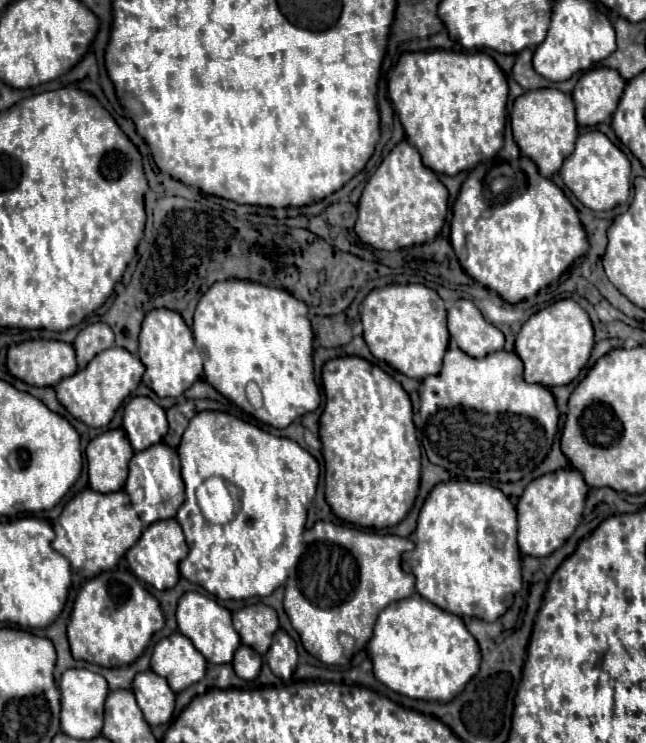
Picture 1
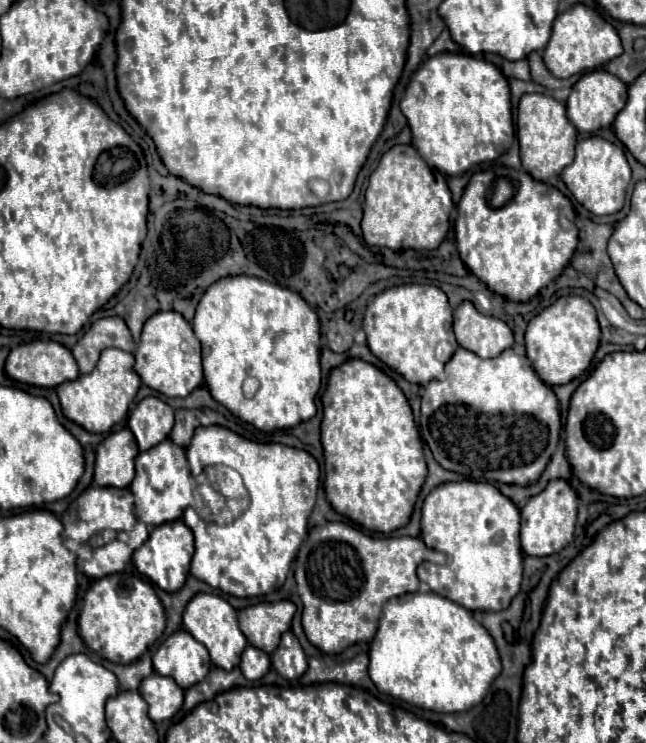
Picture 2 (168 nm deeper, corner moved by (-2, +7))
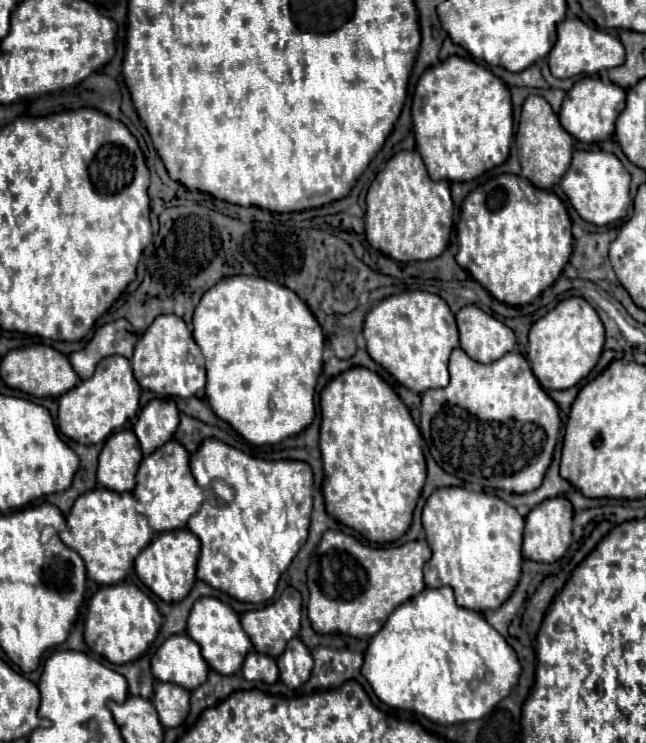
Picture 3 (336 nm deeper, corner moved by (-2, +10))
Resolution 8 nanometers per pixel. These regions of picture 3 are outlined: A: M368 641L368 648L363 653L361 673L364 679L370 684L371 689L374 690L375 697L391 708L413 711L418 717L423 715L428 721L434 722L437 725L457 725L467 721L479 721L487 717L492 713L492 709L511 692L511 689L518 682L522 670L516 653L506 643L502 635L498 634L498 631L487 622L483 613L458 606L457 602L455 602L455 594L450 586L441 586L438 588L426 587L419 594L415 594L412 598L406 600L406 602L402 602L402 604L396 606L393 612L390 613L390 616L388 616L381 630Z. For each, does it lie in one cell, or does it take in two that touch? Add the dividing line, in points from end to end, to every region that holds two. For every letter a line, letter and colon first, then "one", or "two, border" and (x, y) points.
A: one

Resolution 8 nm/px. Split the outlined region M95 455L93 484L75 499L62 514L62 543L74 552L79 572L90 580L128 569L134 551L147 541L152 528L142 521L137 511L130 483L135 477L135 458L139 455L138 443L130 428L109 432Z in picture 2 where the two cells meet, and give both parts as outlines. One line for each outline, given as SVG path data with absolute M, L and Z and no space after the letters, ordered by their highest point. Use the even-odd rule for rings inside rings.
M130 428L109 432L95 453L93 484L126 489L135 477L135 458L139 455L138 443Z
M92 484L75 499L62 514L62 543L74 552L79 572L90 580L128 569L134 551L147 541L152 528L142 521L137 511L130 485L126 489L98 487Z

